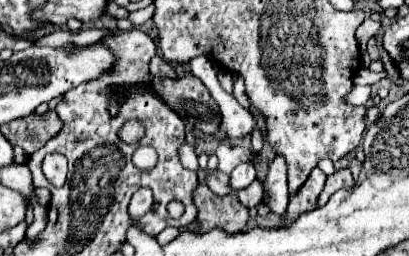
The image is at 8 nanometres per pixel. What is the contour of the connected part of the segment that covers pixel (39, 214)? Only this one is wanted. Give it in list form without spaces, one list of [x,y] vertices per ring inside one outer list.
[[[34,191],[32,192],[30,200],[33,205],[34,220],[27,229],[26,237],[32,239],[44,230],[48,221],[48,216],[47,208],[38,204]]]

